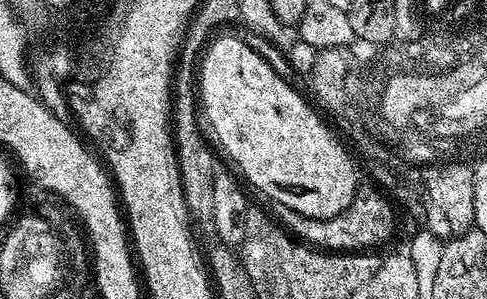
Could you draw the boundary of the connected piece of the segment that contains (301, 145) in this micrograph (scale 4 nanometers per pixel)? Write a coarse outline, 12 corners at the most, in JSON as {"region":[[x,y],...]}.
{"region":[[240,36],[203,49],[217,145],[269,201],[342,214],[337,133]]}

